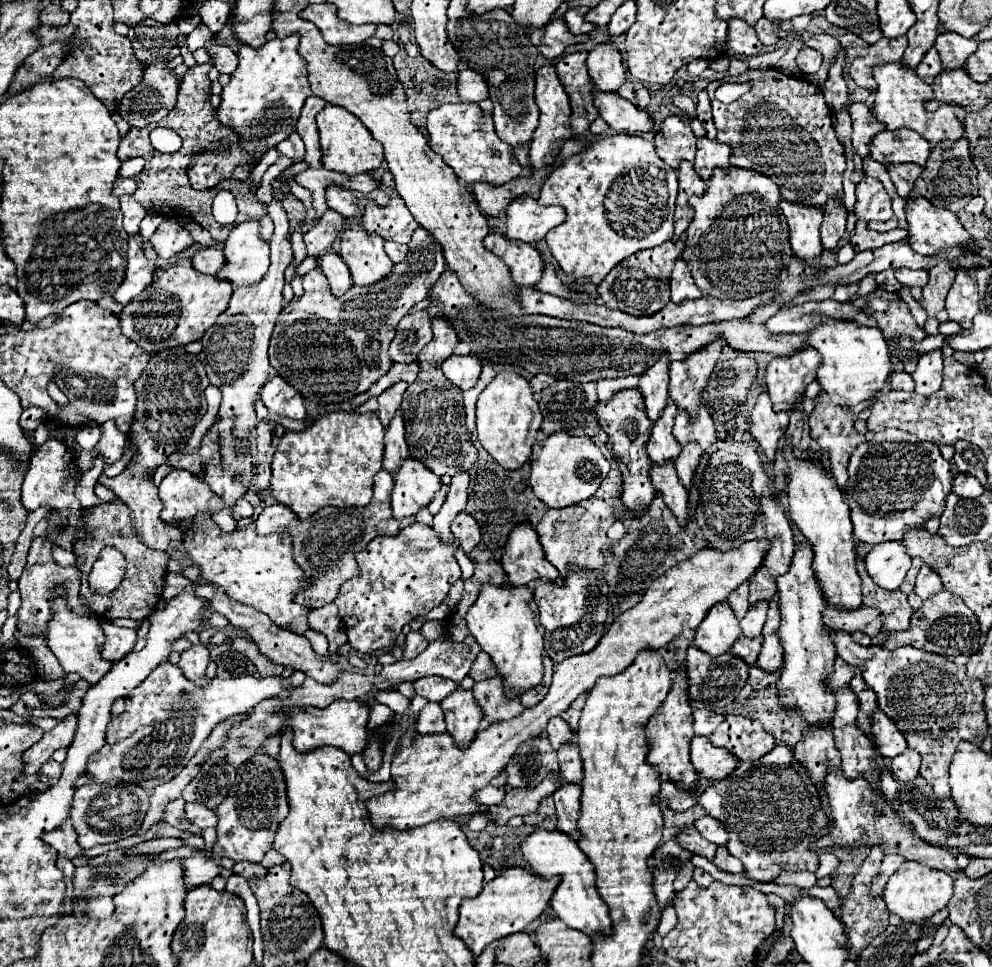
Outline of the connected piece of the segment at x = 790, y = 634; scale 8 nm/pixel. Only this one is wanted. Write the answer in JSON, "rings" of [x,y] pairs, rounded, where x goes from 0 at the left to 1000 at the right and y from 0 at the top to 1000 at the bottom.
{"rings":[[[811,559],[803,564],[795,590],[783,597],[783,611],[785,611],[785,632],[787,632],[785,657],[791,673],[787,700],[783,704],[787,727],[791,731],[803,731],[809,737],[814,750],[836,746],[840,741],[840,717],[832,713],[832,702],[840,692],[840,684],[844,675],[836,650],[830,644],[830,632],[834,628],[834,622],[828,613],[824,595],[820,590],[818,562]]]}

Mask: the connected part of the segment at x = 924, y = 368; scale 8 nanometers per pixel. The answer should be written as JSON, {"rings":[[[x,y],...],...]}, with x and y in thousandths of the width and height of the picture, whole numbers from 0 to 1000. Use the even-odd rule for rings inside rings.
{"rings":[[[943,361],[943,363],[928,367],[928,371],[924,373],[924,382],[920,386],[922,404],[928,408],[939,408],[941,404],[947,404],[949,388],[951,388],[951,365],[949,365],[949,361]]]}

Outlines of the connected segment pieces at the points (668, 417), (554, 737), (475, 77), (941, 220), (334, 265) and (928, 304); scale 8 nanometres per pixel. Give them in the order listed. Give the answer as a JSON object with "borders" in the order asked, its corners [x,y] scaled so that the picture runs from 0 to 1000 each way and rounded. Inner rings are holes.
{"borders":[[[[678,415],[672,417],[672,421],[666,425],[666,431],[660,435],[656,452],[652,456],[652,468],[660,479],[668,479],[670,475],[678,475],[682,466],[686,466],[686,460],[678,452],[678,433],[682,427],[682,419]]],[[[557,741],[551,748],[551,754],[549,756],[551,756],[551,762],[553,762],[557,775],[561,775],[570,766],[578,766],[580,768],[580,758],[574,754],[574,750],[566,741]]],[[[463,73],[461,96],[467,107],[483,107],[491,102],[491,86],[481,73]]],[[[932,204],[912,206],[916,253],[928,264],[941,264],[953,255],[975,255],[981,251],[963,220],[943,214]]],[[[332,260],[328,264],[322,266],[322,276],[328,282],[328,286],[332,289],[332,297],[336,301],[336,305],[346,305],[354,295],[354,284],[352,284],[352,276],[346,272],[344,264]]],[[[947,272],[936,278],[936,293],[930,297],[928,309],[924,313],[932,320],[934,328],[943,328],[949,320],[953,320],[953,307],[961,295],[963,280],[957,272]]]]}

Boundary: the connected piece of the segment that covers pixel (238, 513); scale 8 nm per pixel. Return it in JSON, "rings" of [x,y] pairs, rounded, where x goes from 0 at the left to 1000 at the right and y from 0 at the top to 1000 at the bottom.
{"rings":[[[245,514],[235,522],[235,535],[243,537],[243,535],[253,535],[255,533],[255,524],[251,518],[247,518]]]}

